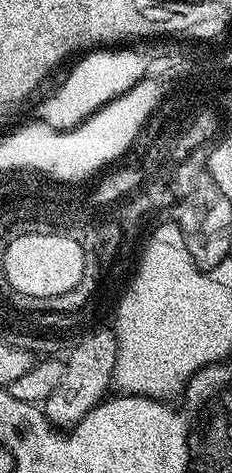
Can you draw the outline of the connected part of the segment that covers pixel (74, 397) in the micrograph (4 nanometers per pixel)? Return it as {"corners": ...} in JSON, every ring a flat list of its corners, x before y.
{"corners":[[105,328,93,330,81,343,77,342,64,359,65,371,63,380,59,380,59,388,55,388,55,392,51,392,51,396,43,403,49,423,58,428,72,428,79,420,83,420,83,416,87,416,87,412,105,401,111,390,116,359,117,342,109,338]]}

